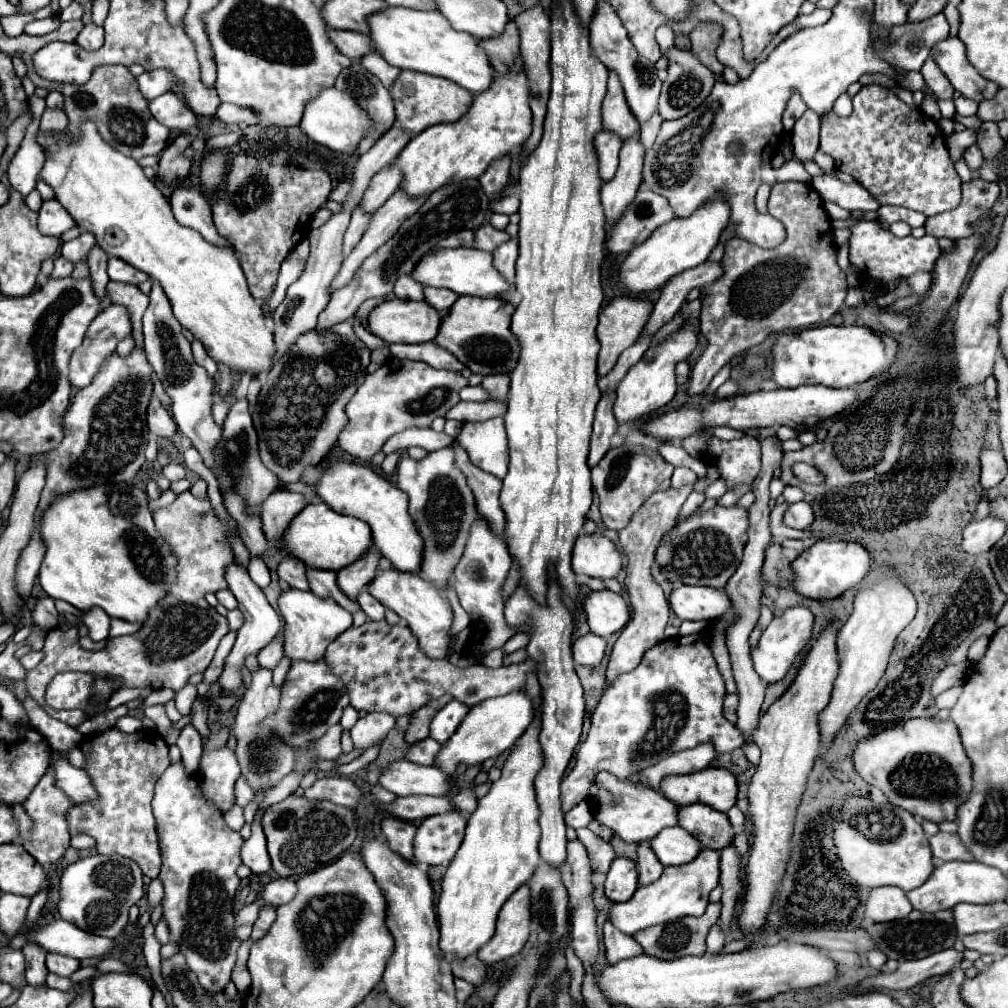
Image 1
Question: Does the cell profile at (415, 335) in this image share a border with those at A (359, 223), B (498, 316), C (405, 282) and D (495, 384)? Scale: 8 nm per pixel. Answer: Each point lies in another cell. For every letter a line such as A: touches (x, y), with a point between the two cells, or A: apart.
A: apart
B: touches (438, 328)
C: touches (407, 299)
D: apart

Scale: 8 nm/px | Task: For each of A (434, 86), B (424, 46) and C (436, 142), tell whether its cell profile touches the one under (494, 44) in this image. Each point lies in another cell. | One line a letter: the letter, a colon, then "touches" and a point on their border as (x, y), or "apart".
A: apart
B: touches (486, 55)
C: touches (502, 74)

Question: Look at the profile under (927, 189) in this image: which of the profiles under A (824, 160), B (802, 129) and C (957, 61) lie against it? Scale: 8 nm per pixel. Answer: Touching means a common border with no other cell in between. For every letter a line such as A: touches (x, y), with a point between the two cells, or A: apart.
A: touches (829, 156)
B: touches (818, 132)
C: apart

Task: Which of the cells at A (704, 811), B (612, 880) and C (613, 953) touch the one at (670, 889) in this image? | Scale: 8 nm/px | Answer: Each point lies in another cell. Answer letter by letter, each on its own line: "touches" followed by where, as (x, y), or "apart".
A: touches (711, 848)
B: touches (627, 899)
C: touches (618, 928)

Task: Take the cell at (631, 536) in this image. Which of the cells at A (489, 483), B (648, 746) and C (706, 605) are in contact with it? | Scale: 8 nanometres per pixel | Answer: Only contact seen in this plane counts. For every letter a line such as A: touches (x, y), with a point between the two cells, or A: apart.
A: apart
B: touches (638, 664)
C: touches (669, 605)

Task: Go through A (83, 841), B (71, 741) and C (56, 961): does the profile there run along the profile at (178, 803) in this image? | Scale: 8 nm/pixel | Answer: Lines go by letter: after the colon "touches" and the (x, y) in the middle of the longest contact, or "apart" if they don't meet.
A: apart
B: apart
C: apart

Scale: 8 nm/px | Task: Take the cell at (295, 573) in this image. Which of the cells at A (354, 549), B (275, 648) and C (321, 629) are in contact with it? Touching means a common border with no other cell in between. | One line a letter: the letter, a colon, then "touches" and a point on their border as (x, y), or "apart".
A: touches (298, 560)
B: apart
C: touches (299, 589)

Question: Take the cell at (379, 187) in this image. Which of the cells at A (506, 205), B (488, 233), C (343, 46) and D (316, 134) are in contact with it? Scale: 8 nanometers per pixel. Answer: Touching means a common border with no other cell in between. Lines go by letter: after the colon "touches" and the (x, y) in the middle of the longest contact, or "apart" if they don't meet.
A: apart
B: apart
C: apart
D: apart

